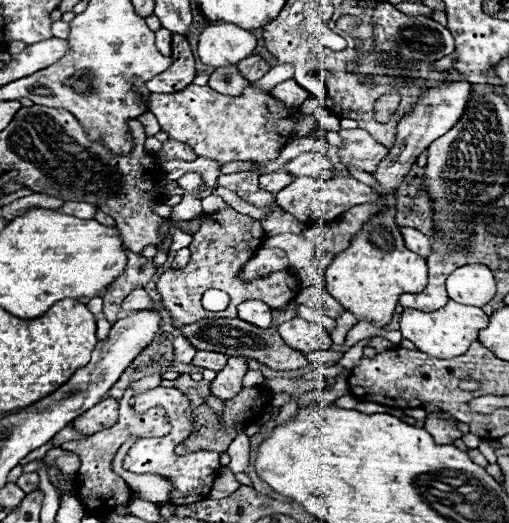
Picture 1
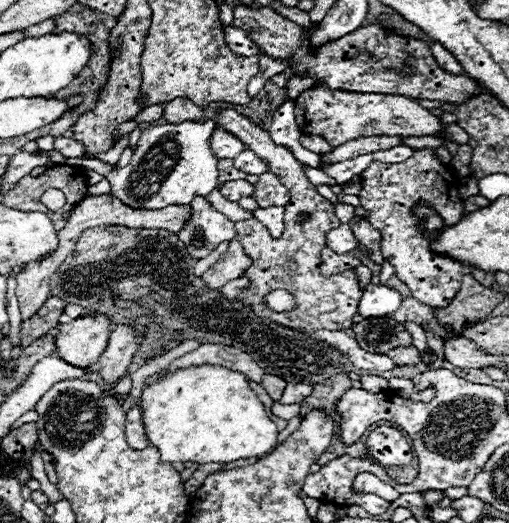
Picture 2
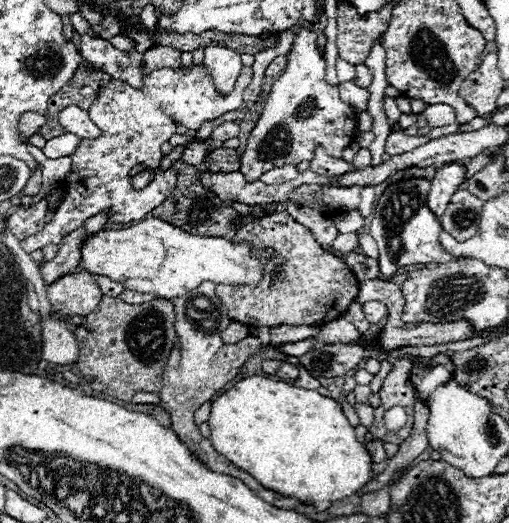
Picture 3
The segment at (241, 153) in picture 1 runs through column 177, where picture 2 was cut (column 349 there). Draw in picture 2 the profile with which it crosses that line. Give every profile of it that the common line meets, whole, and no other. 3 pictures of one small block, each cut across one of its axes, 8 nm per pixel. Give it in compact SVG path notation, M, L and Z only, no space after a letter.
M314 86L304 90L296 100L296 122L302 134L320 134L330 146L356 140L360 136L438 136L442 120L430 110L422 108L416 100L394 94L356 94L346 90L328 90Z

